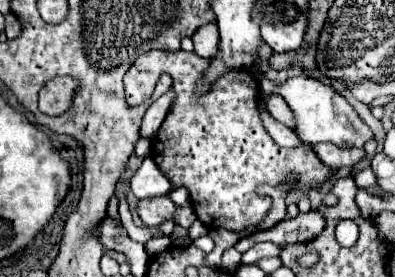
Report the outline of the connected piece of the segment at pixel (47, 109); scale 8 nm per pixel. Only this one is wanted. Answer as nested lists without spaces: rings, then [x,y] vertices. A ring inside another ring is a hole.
[[[54,77],[40,91],[40,111],[46,115],[64,113],[76,91],[76,81],[70,77]]]

